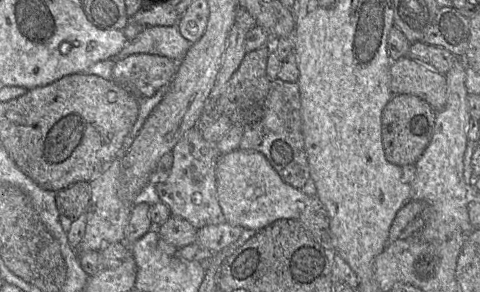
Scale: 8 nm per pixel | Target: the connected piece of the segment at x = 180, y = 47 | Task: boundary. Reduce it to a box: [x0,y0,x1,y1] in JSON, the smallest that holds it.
[108,25,191,62]

